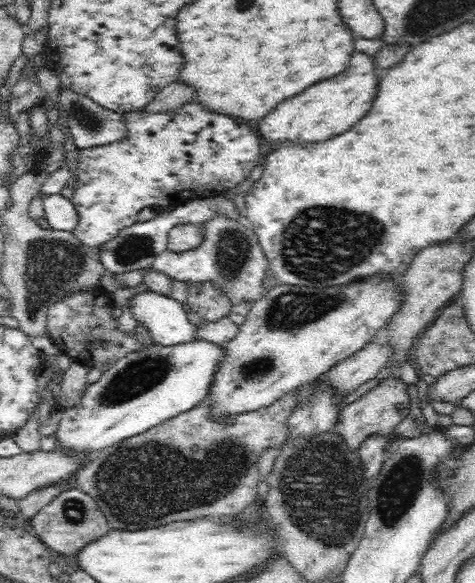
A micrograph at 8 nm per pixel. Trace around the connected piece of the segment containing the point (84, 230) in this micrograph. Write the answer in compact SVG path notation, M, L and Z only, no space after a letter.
M197 101L184 104L177 110L171 110L171 112L144 112L144 110L137 109L123 115L125 119L125 125L127 126L127 138L121 140L121 142L115 142L115 144L109 144L109 146L95 146L86 149L80 149L79 163L77 166L76 174L74 175L76 180L76 186L74 186L74 197L71 199L75 209L77 209L77 217L79 222L75 226L72 234L78 239L78 241L84 246L90 248L97 248L107 242L110 242L115 236L119 235L121 230L138 222L138 214L143 209L159 209L161 207L175 208L180 204L183 204L186 200L197 197L213 197L215 195L221 195L225 193L225 190L229 188L235 188L237 184L245 180L250 180L251 171L259 164L259 140L261 139L260 133L253 127L248 126L247 123L239 124L232 117L225 114L216 114L210 112L205 106Z

